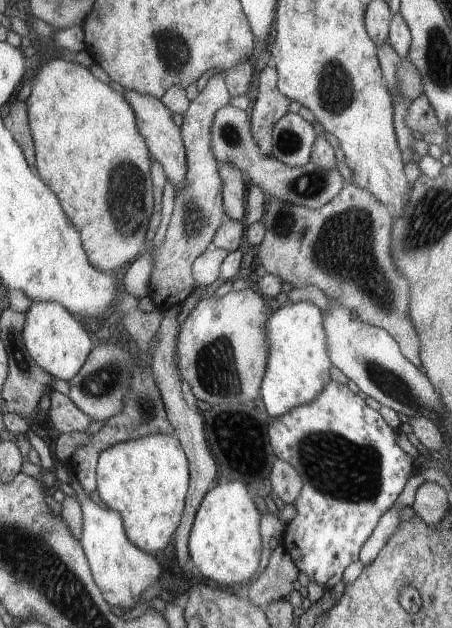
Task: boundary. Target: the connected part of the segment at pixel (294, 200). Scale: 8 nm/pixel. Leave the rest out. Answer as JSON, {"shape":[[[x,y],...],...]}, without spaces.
{"shape":[[[227,104],[215,112],[210,126],[210,147],[219,163],[234,166],[236,172],[245,170],[248,181],[264,192],[265,196],[305,207],[318,209],[329,202],[345,184],[337,169],[325,170],[309,161],[300,167],[290,167],[279,162],[273,155],[264,155],[250,131],[250,118],[247,113]]]}

